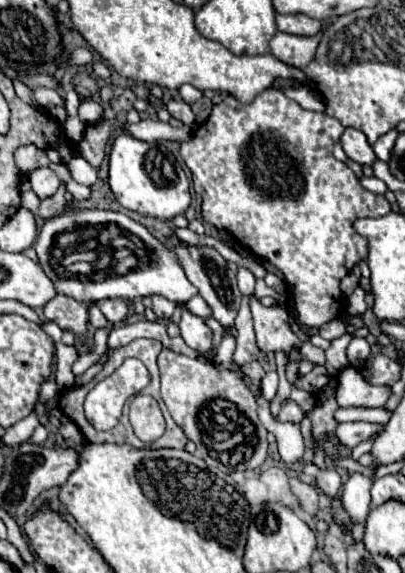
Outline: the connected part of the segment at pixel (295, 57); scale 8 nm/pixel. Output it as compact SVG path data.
M323 30L317 32L315 36L295 36L287 32L277 32L271 38L269 48L275 58L303 70L315 58L315 50L321 38L323 38Z

